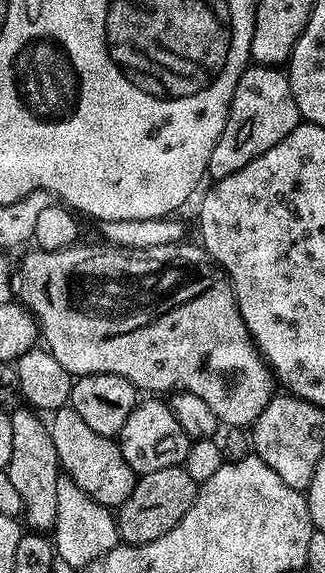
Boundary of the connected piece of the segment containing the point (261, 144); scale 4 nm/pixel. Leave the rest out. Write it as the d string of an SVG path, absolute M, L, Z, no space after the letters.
M249 65L238 80L238 88L234 88L226 128L222 128L222 136L218 136L214 152L210 152L207 177L212 180L225 178L238 172L238 168L246 168L250 160L262 156L262 152L270 152L278 140L290 136L301 122L287 73L274 66Z

